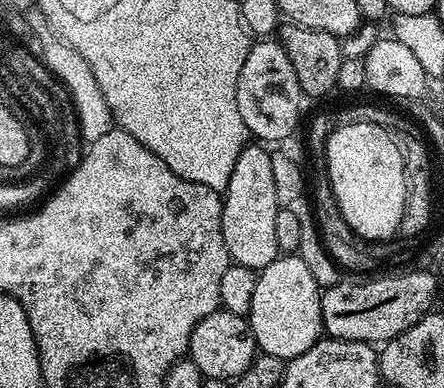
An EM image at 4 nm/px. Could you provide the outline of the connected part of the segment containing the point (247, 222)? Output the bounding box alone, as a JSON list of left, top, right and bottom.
[222,143,281,271]

